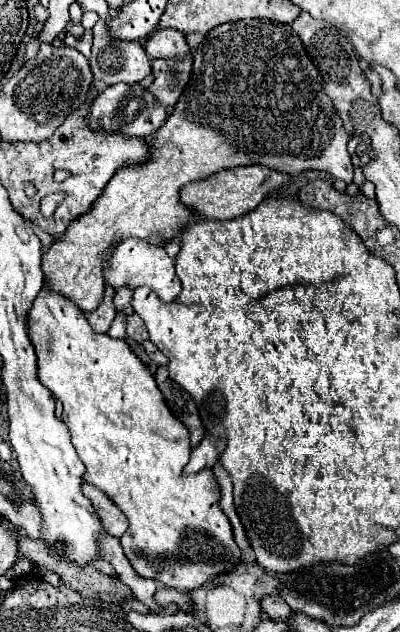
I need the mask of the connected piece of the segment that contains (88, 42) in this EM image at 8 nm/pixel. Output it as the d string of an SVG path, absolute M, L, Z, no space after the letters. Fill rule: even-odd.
M84 30L82 38L74 38L74 36L64 36L64 42L68 42L68 46L78 48L86 58L90 58L90 48L92 48L92 30Z

